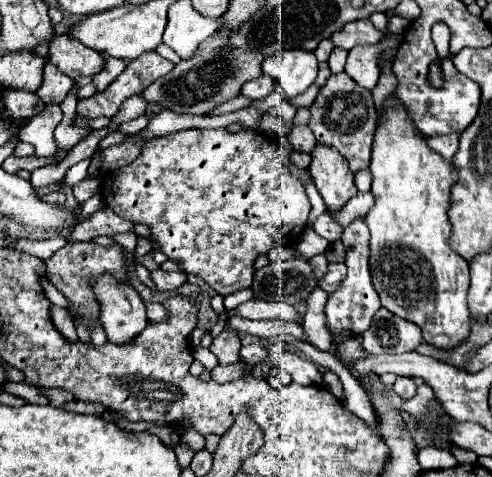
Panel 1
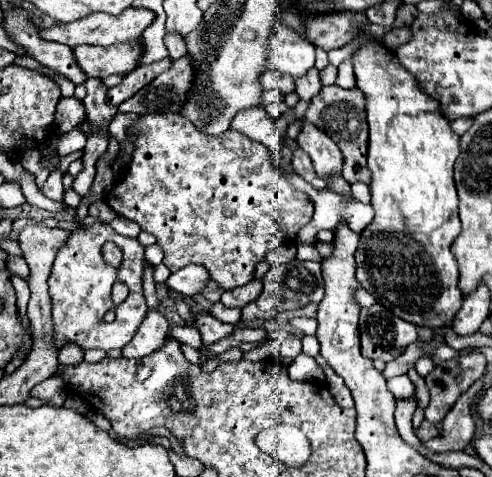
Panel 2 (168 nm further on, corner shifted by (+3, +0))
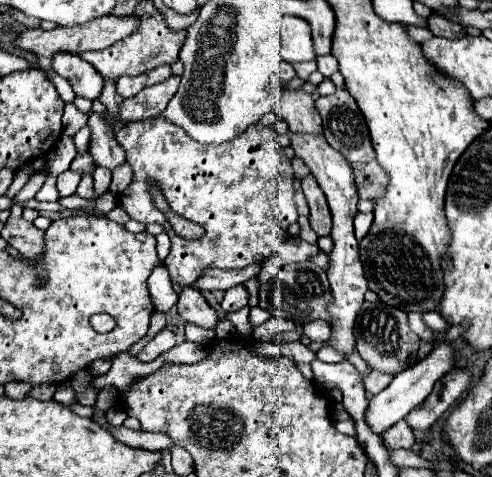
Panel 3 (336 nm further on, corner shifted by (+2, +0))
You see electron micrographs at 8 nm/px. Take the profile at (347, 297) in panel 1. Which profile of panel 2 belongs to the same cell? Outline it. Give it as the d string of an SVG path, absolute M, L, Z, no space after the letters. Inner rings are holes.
M362 286L356 288L356 292L354 292L354 300L356 300L356 304L358 304L360 308L368 308L368 306L372 306L372 304L376 302L376 298L370 296L370 292L364 290Z

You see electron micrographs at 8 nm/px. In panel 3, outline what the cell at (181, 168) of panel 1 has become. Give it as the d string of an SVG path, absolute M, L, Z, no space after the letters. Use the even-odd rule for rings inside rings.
M153 118L145 122L133 122L115 132L117 142L125 148L127 162L133 170L133 182L129 188L119 196L121 206L127 210L127 214L133 220L139 220L143 224L157 222L163 224L169 238L171 238L171 252L165 258L163 266L169 270L169 276L173 282L181 286L193 286L205 268L221 268L221 270L233 270L233 268L245 268L253 262L265 260L273 256L283 240L287 240L287 228L297 222L299 214L293 204L293 170L291 162L279 152L275 146L277 134L273 128L259 124L253 124L247 128L241 136L235 136L229 142L223 144L199 144L195 142L183 128L177 128L177 124L165 120L165 118ZM151 182L157 184L157 188L163 192L169 208L203 226L203 236L197 240L181 238L173 232L171 224L167 222L167 216L155 206L151 196Z

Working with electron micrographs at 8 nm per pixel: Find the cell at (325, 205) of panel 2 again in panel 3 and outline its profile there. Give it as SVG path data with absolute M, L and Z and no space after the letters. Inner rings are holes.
M369 212L369 214L357 214L357 216L355 216L355 236L357 236L359 242L361 242L361 240L365 238L365 234L369 232L371 222L373 222L373 214L371 214L371 212Z

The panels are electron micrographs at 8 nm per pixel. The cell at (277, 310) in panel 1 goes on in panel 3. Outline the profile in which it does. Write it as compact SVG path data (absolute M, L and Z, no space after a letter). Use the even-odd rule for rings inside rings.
M313 320L305 324L305 334L313 340L313 342L325 342L331 336L331 328L325 320Z

